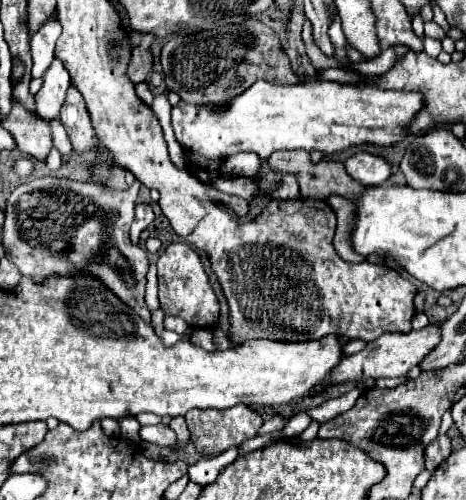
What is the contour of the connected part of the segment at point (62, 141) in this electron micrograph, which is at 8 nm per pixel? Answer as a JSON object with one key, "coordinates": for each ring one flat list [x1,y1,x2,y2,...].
{"coordinates":[[51,121,51,131,53,131,53,145,57,147,57,151,61,153,61,161,63,165,69,161,71,157,71,143,69,143,69,137,61,125,61,121]]}

